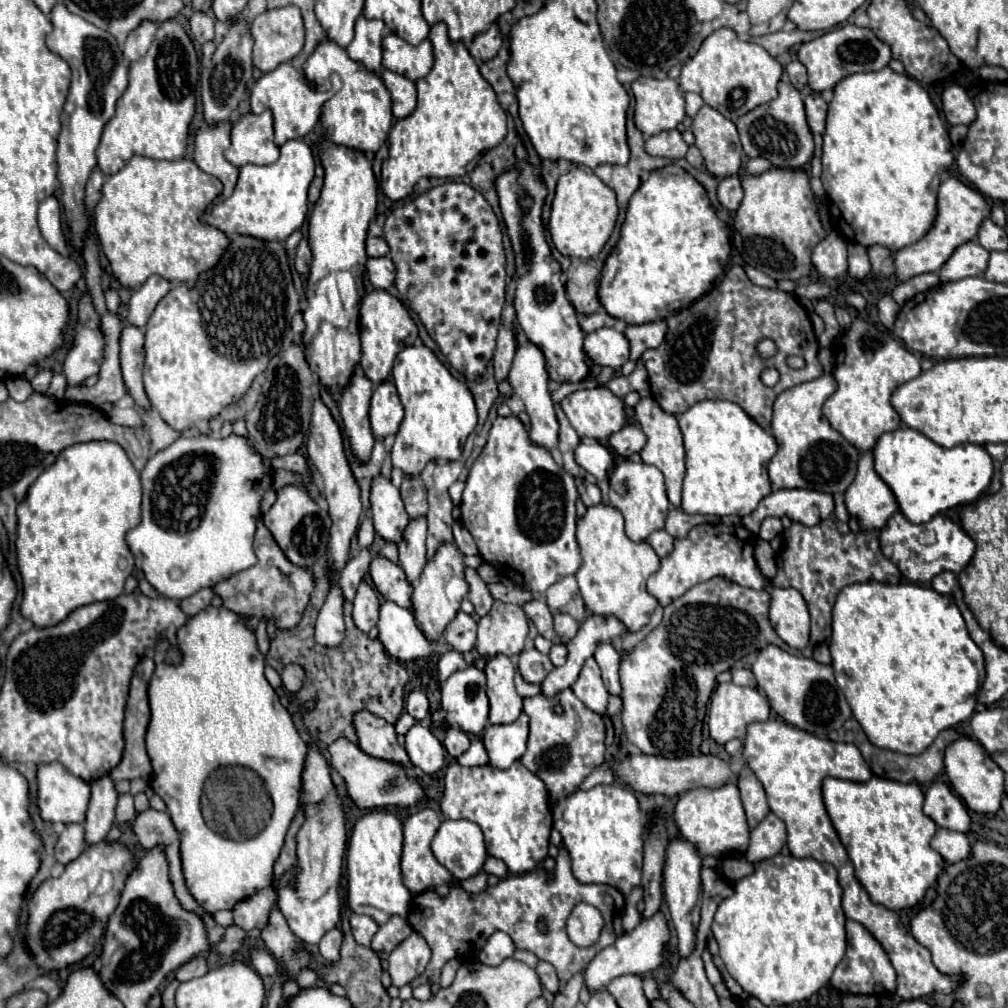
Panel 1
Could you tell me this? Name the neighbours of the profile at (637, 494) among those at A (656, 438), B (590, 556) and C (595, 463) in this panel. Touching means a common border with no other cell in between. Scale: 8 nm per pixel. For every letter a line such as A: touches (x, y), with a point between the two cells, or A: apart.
A: touches (663, 477)
B: touches (624, 524)
C: touches (611, 470)

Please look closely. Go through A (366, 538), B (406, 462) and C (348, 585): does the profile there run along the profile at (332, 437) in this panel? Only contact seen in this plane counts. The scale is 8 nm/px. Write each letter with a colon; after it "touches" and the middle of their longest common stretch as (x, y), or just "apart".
A: touches (358, 527)
B: apart
C: touches (343, 566)

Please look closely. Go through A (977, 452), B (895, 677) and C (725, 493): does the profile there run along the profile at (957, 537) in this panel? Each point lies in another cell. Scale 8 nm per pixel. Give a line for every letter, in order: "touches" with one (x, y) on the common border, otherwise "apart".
A: touches (918, 523)
B: touches (916, 583)
C: apart

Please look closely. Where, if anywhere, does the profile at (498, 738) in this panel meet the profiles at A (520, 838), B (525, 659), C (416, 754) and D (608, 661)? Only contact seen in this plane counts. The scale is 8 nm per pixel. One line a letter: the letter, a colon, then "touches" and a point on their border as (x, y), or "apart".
A: touches (505, 768)
B: apart
C: apart
D: apart

